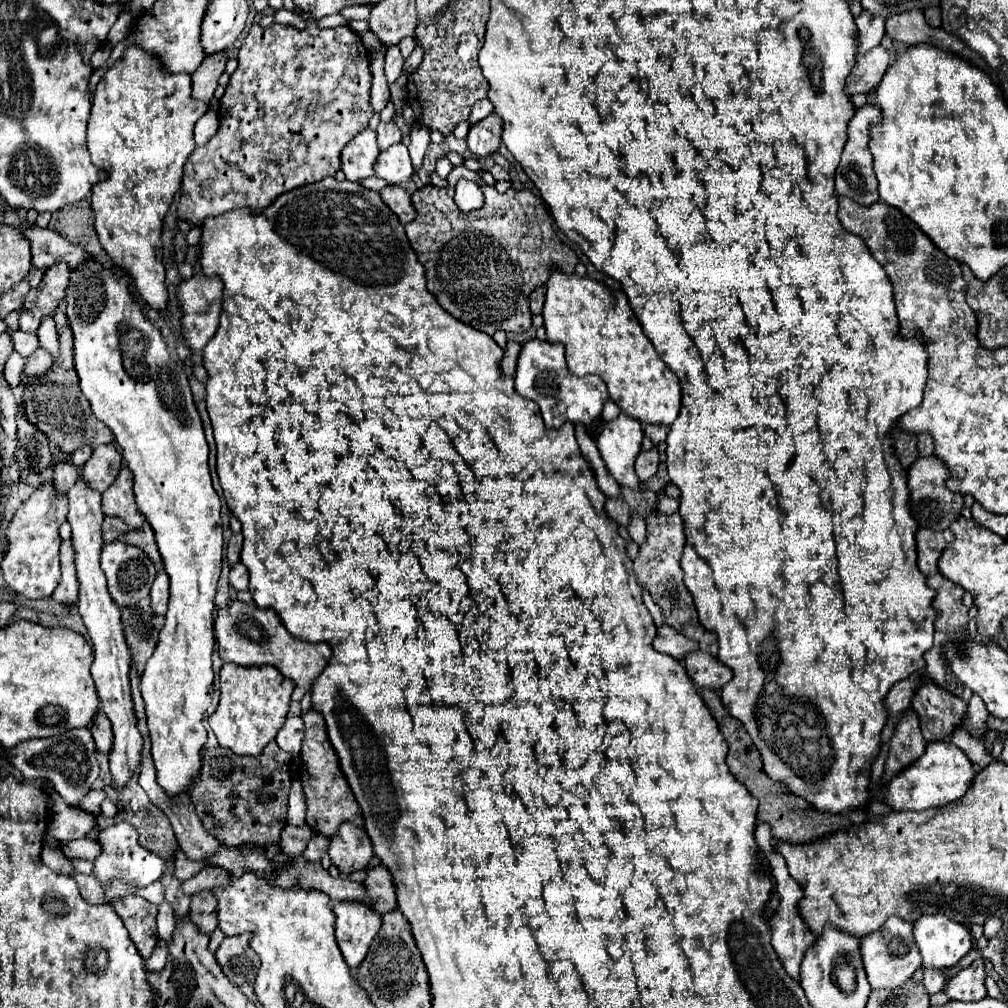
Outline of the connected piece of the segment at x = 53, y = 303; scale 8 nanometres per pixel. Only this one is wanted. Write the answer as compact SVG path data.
M58 262L46 268L42 284L30 292L24 306L28 314L20 314L20 330L36 332L40 326L40 318L52 314L64 300L64 290L70 280L70 268L66 262Z

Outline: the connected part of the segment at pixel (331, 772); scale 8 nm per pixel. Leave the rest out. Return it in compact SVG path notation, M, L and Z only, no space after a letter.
M310 710L308 714L302 716L306 724L306 738L302 742L302 766L300 766L300 780L304 786L304 796L306 796L306 824L328 838L338 834L338 828L342 822L352 822L358 828L364 828L364 816L362 810L354 798L354 792L350 790L350 784L340 768L340 760L328 740L326 734L326 724L320 712Z

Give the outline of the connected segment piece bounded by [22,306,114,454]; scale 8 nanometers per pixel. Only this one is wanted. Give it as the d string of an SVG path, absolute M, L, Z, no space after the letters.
M60 306L58 312L54 312L56 326L60 330L60 356L48 374L40 378L30 378L26 382L26 390L22 394L22 404L28 420L38 426L50 442L54 442L62 452L72 454L80 446L102 446L102 444L114 444L114 436L108 426L104 426L90 410L88 400L82 396L78 376L74 372L74 334L70 332L70 320L66 320L66 312Z

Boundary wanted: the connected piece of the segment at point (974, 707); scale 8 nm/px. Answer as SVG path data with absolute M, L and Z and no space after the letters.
M972 694L970 702L968 702L968 718L966 718L966 722L964 722L966 730L968 730L972 736L980 738L980 736L984 734L986 726L988 726L986 720L988 720L986 704L982 704L982 698L980 698L978 694Z

